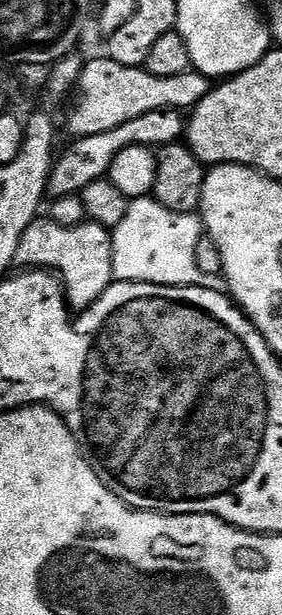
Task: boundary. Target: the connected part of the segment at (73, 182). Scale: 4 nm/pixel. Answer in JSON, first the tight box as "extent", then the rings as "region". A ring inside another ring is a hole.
{"extent":[47,110,187,200],"region":[[[180,110],[152,111],[143,113],[143,117],[135,117],[135,121],[127,121],[115,129],[107,129],[103,133],[82,135],[72,140],[73,144],[65,152],[56,156],[53,171],[49,174],[47,195],[50,200],[68,195],[80,195],[81,190],[91,181],[108,176],[115,157],[128,147],[148,147],[156,149],[169,143],[178,142],[184,136],[187,119]]]}

